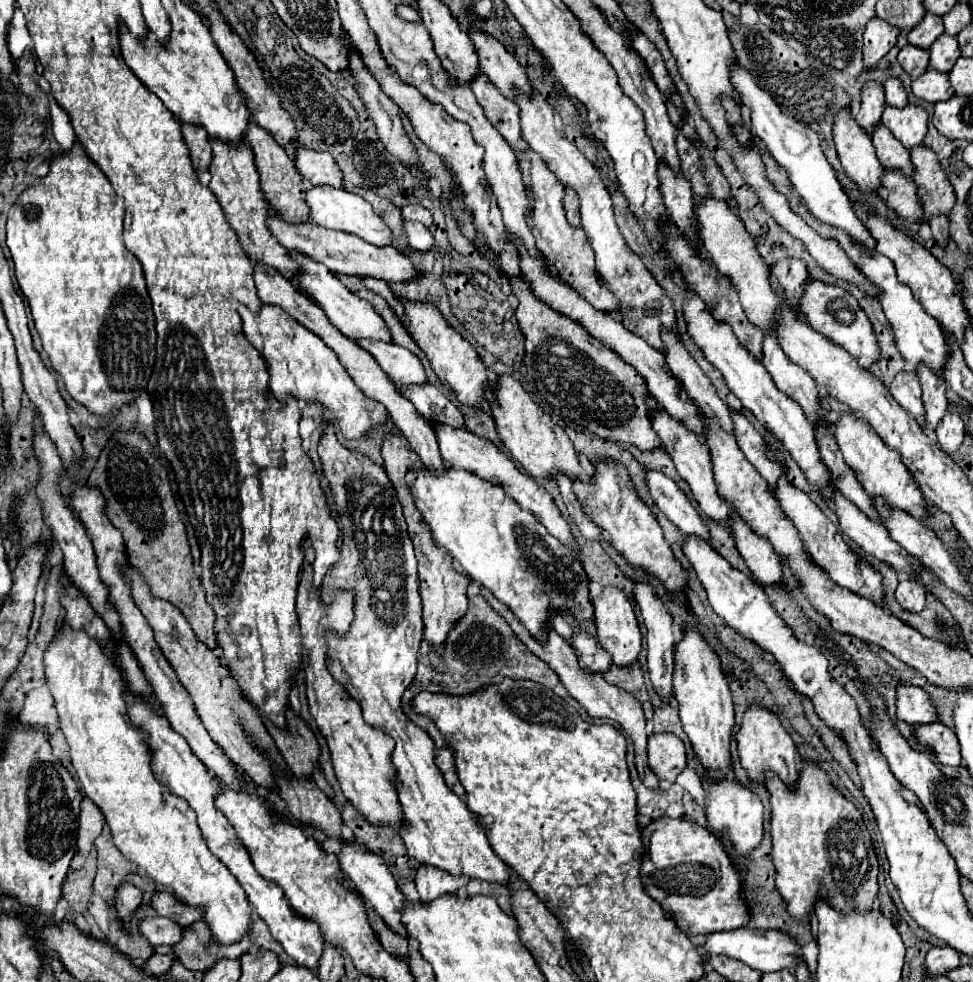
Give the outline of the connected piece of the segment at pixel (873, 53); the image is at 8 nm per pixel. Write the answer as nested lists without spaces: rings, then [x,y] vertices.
[[[873,17],[867,23],[865,29],[865,45],[863,45],[863,67],[871,69],[877,65],[877,61],[881,57],[885,57],[889,53],[889,49],[895,45],[899,35],[897,27],[891,27],[889,23]]]

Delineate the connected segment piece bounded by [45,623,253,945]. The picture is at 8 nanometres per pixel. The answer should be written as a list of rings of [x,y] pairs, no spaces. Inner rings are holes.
[[[61,623],[59,639],[55,639],[45,651],[45,675],[47,687],[55,699],[61,731],[71,747],[71,763],[77,771],[77,779],[83,785],[87,797],[97,807],[101,807],[107,825],[111,827],[117,849],[129,861],[143,867],[147,877],[153,879],[157,885],[171,887],[175,899],[189,907],[199,907],[203,911],[203,921],[211,931],[211,945],[231,945],[249,935],[253,923],[253,909],[245,897],[245,891],[233,879],[229,869],[207,849],[191,807],[183,799],[171,795],[155,779],[149,765],[151,755],[145,747],[145,733],[129,721],[125,713],[125,701],[121,697],[121,675],[103,655],[99,643],[95,639],[89,639],[85,631],[73,631],[71,627],[65,627]]]

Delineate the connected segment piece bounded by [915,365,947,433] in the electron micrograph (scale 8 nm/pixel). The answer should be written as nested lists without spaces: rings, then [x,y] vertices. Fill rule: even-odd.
[[[917,367],[915,369],[921,385],[923,385],[923,405],[925,405],[925,423],[923,423],[923,431],[933,433],[937,423],[943,419],[943,415],[947,413],[947,389],[945,389],[945,381],[939,379],[933,371],[929,371],[927,367]]]

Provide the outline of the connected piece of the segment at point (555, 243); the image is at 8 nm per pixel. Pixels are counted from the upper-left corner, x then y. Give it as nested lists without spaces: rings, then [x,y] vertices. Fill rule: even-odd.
[[[531,149],[525,151],[523,157],[519,157],[519,169],[523,175],[523,183],[527,187],[527,193],[531,197],[531,211],[527,215],[527,223],[533,229],[539,251],[543,251],[543,255],[547,255],[547,259],[557,265],[561,277],[567,283],[571,283],[571,287],[575,291],[579,291],[579,295],[583,295],[583,299],[587,299],[595,309],[617,311],[619,309],[617,299],[611,295],[611,291],[605,285],[601,285],[601,281],[595,273],[595,257],[593,257],[593,251],[591,251],[583,231],[571,227],[565,219],[565,211],[563,211],[563,191],[565,189],[563,189],[563,185],[547,169],[543,159]]]

